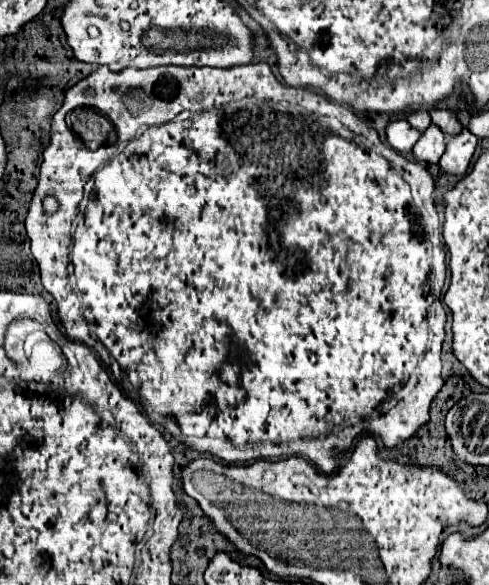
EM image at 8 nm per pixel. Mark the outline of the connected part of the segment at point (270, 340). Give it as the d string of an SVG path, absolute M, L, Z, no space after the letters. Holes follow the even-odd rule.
M258 62L258 64L246 64L246 66L236 66L236 68L228 68L228 70L220 70L220 68L182 68L182 66L158 66L158 67L155 67L155 68L146 68L146 69L136 69L136 68L126 68L126 70L124 70L124 72L118 72L118 74L114 74L114 72L112 72L112 70L108 70L108 68L106 68L106 66L100 66L100 68L98 68L98 70L96 70L96 72L92 72L92 74L90 74L90 76L86 76L86 78L82 78L82 80L80 80L80 82L76 82L76 84L74 84L74 86L72 86L72 88L70 88L70 90L68 90L68 92L66 92L66 98L64 98L64 104L62 104L62 108L60 108L60 110L58 110L58 112L56 112L56 114L54 114L54 118L52 118L52 132L50 132L50 144L48 144L48 148L46 148L46 150L44 150L44 162L42 162L42 166L40 166L40 178L38 178L38 186L36 186L36 190L34 190L34 196L32 196L32 200L30 200L30 208L28 208L28 214L26 214L26 220L25 220L25 227L26 227L26 231L27 231L27 236L28 236L28 238L29 238L29 239L30 239L30 249L31 249L31 253L32 253L32 256L34 256L34 260L36 260L36 262L38 262L38 268L40 268L40 276L42 276L42 286L44 286L44 288L46 288L46 290L48 290L48 292L50 292L50 294L52 294L52 296L54 296L54 298L56 298L56 304L58 304L58 314L60 314L60 320L62 320L62 322L64 322L64 326L66 326L66 332L68 332L68 338L72 338L72 340L80 340L80 342L84 342L84 344L88 344L88 346L90 346L90 348L94 348L94 350L96 350L96 352L102 352L102 344L104 344L104 346L106 346L106 348L108 348L108 352L110 352L110 354L112 354L112 356L114 356L114 360L118 360L118 364L120 364L120 368L124 368L124 372L126 372L126 374L128 374L128 378L130 378L130 382L132 382L132 384L134 384L134 388L138 388L138 394L140 394L140 396L144 396L144 398L146 398L146 400L148 400L148 402L150 402L150 406L152 406L152 410L154 410L154 412L158 412L158 414L160 414L160 416L162 416L162 418L166 418L166 420L172 420L172 422L174 422L174 424L176 424L176 426L178 426L178 430L180 430L180 434L174 434L174 436L176 436L176 440L178 440L178 442L182 442L182 444L188 444L188 446L190 446L190 448L196 448L196 450L200 450L200 452L210 452L210 454L214 454L214 456L218 456L218 458L220 458L220 460L224 460L224 462L228 462L228 464L232 464L232 462L250 462L250 460L266 460L266 458L288 458L288 456L302 456L302 458L306 458L306 460L310 460L310 462L314 462L314 464L316 464L316 466L318 466L318 468L320 468L320 470L322 470L322 472L324 472L324 474L328 474L328 472L332 472L332 468L336 468L336 466L338 466L338 464L340 464L340 458L342 458L342 454L344 454L344 452L346 452L346 450L348 450L348 448L350 448L350 446L352 446L352 442L354 442L354 438L358 438L358 436L360 436L360 434L362 434L362 432L366 432L366 430L370 430L370 422L378 422L378 424L382 424L382 442L384 442L384 446L386 446L386 448L394 448L394 446L396 446L396 444L400 444L400 442L404 442L404 440L408 440L408 438L410 438L410 436L412 436L412 434L414 434L414 432L416 432L416 430L418 430L418 428L420 428L420 426L422 426L422 424L426 424L426 420L428 420L428 408L430 408L430 402L432 402L432 398L434 398L434 396L436 396L436 394L438 394L438 390L440 390L440 388L442 388L442 384L444 384L444 380L442 380L442 376L440 376L440 370L442 370L442 362L440 362L440 350L442 350L442 342L444 342L444 324L446 324L446 312L444 312L444 306L442 306L442 300L440 300L440 296L442 296L442 286L444 286L444 278L446 278L446 266L444 266L444 246L442 246L442 222L440 222L440 216L439 216L439 214L438 214L438 211L437 211L437 208L436 208L436 205L435 205L435 202L432 202L432 192L434 192L434 180L432 180L432 176L430 176L430 174L428 174L428 170L427 170L427 167L426 167L426 165L424 165L424 166L423 166L423 164L422 164L422 163L420 163L420 162L416 162L416 161L415 161L415 162L411 162L411 161L409 161L409 160L407 160L407 159L406 159L406 158L404 158L404 157L403 157L403 158L402 158L402 156L400 156L400 154L398 154L398 152L396 152L396 150L392 150L392 148L388 148L388 146L384 146L384 144L380 144L380 138L378 138L378 132L376 132L376 130L374 130L374 128L372 128L372 126L370 126L370 124L368 124L368 122L366 122L366 120L362 120L362 118L360 118L360 116L356 116L356 114L354 114L354 112L352 112L352 110L350 110L350 108L348 108L348 106L344 106L344 104L338 104L338 102L334 102L334 100L330 100L330 98L326 98L326 96L322 96L322 94L316 94L316 92L312 92L312 90L306 90L306 88L300 88L300 102L298 102L298 88L292 88L292 86L286 86L286 84L284 84L284 86L282 86L282 84L280 84L280 82L278 82L278 80L276 80L276 76L274 76L274 74L272 74L272 70L270 70L270 66L268 66L268 64L266 64L266 62ZM78 108L88 108L88 110L92 110L92 114L94 114L94 116L100 116L100 118L102 118L102 116L108 116L108 122L110 122L110 130L108 130L108 128L106 128L106 120L104 120L104 118L102 118L102 120L100 120L100 122L102 122L102 124L100 124L100 126L98 126L98 128L102 128L102 130L98 130L98 132L100 132L100 136L98 136L98 142L100 142L100 144L98 144L98 146L94 146L94 148L92 148L92 146L90 146L90 144L88 144L88 140L84 140L84 138L82 138L82 136L80 136L80 134L78 134L78 132L74 132L74 130L72 130L72 128L70 128L70 126L68 126L68 124L66 124L66 116L68 116L68 114L78 114ZM140 114L150 114L150 124L158 124L158 122L162 122L162 116L164 116L164 120L172 120L172 122L166 122L166 124L160 124L160 126L148 126L148 124L142 124L142 126L140 126L140 128L138 128L138 130L136 130L136 134L134 134L134 128L136 128L136 124L138 124L138 120L136 120L136 118L140 118ZM46 196L54 196L54 198L56 198L56 200L58 200L58 210L56 210L56 212L54 212L54 214L46 214L46 212L44 212L44 208L42 208L42 200L44 200L44 198L46 198ZM78 212L80 212L80 214L82 214L82 218L80 218L80 222L78 222L78 226L76 226L76 230L74 230L74 240L72 240L72 250L70 250L70 228L72 228L72 220L74 220L74 218L76 218L76 214L78 214ZM70 262L72 262L72 264L74 264L74 274L76 274L76 286L78 286L78 288L72 288L72 286L70 286L70 280L68 280L68 264L70 264ZM232 426L234 426L234 428L244 428L244 434L240 434L240 442L238 442L238 436L236 436L236 442L232 442L232 434L228 434L228 432L226 432L226 428L232 428Z

